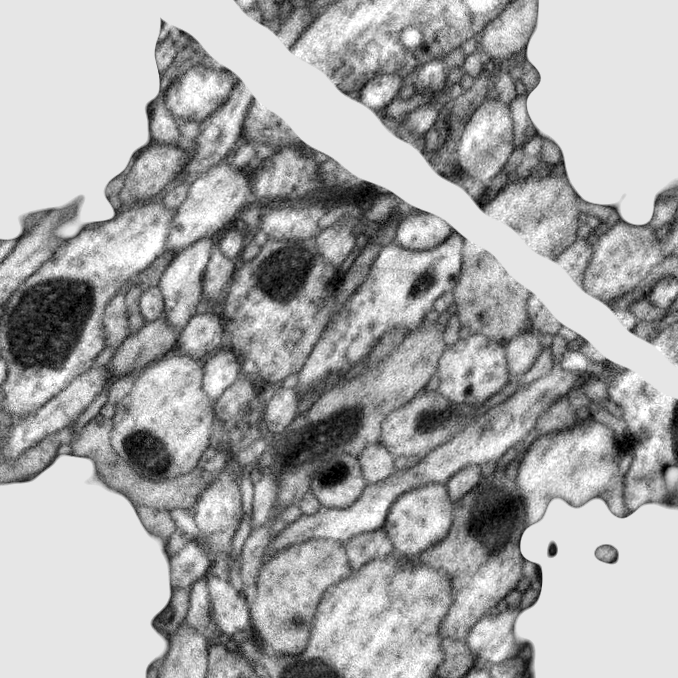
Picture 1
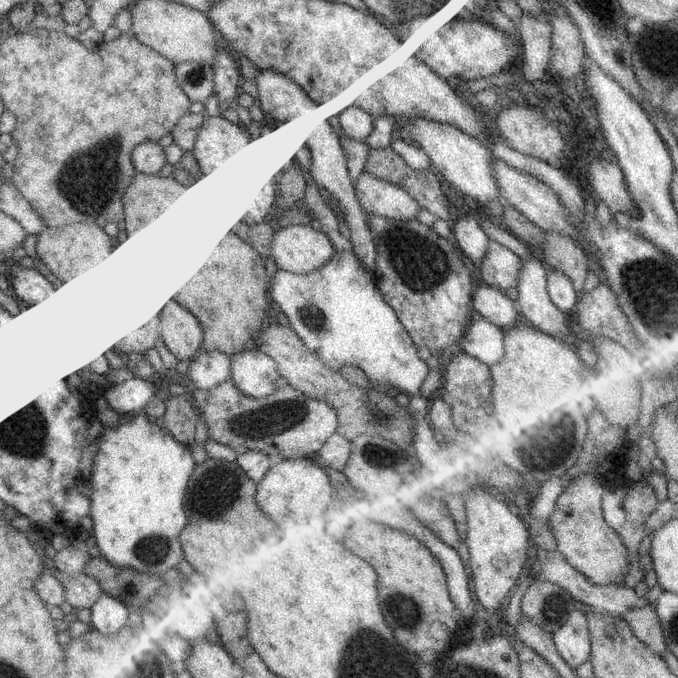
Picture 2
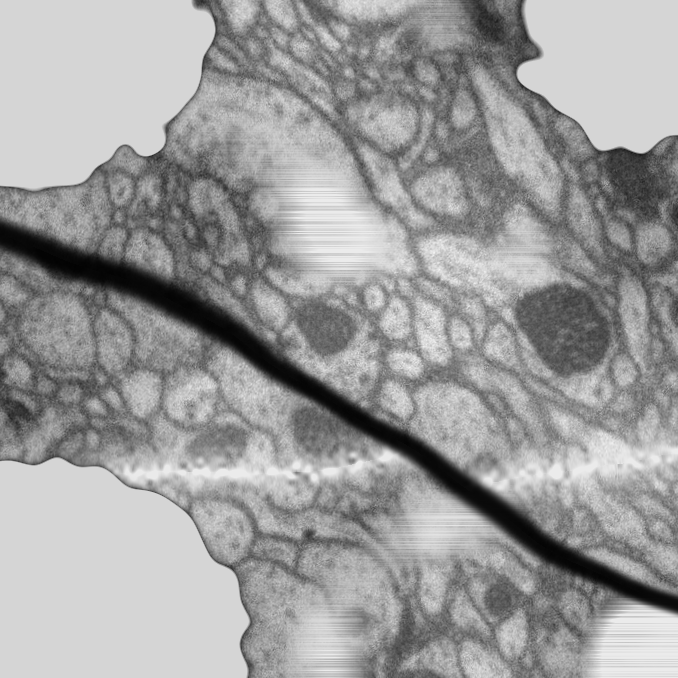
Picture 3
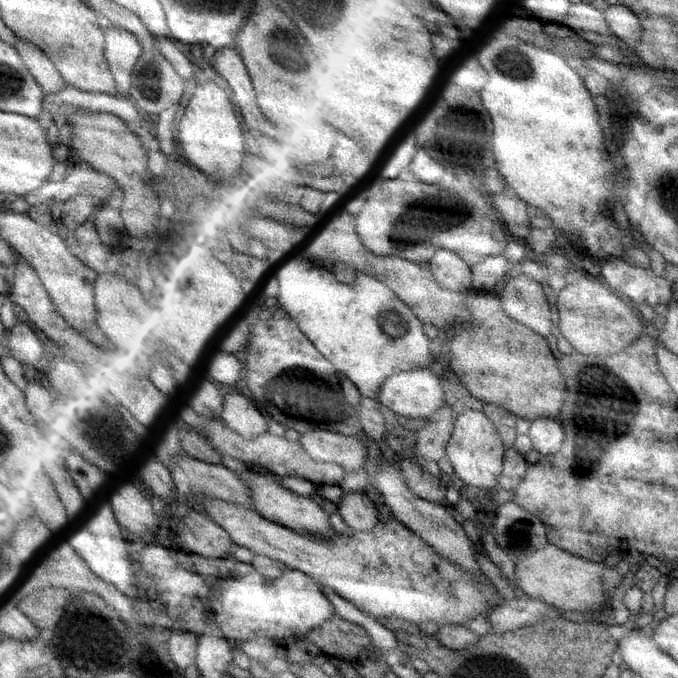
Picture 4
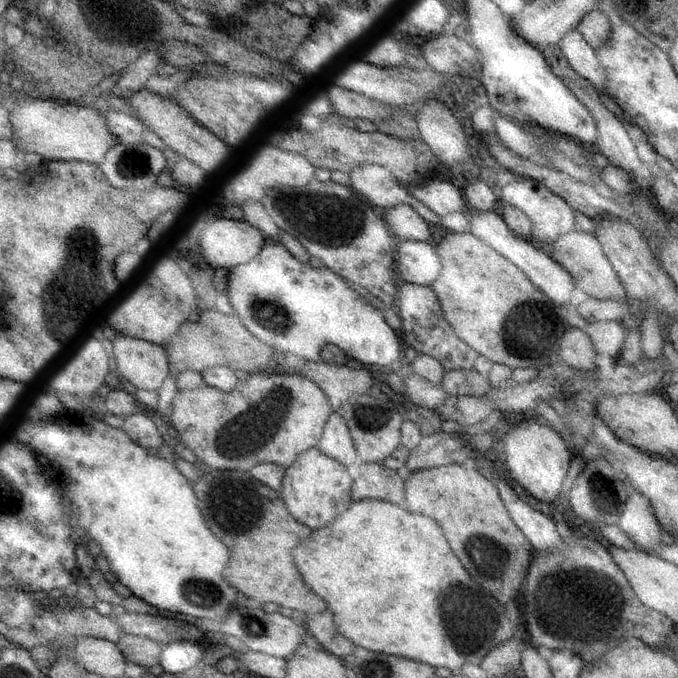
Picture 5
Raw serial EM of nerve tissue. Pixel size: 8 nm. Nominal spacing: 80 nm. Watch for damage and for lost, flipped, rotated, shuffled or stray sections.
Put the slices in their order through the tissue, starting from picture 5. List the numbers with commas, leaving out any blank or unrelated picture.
5, 4, 2, 3, 1

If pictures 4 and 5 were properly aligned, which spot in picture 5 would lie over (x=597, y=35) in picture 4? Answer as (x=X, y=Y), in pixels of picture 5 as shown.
(x=134, y=641)

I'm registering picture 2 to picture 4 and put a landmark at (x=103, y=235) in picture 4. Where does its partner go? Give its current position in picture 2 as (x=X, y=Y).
(x=620, y=471)

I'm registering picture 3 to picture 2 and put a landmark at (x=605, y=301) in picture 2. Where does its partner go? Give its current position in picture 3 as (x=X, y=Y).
(x=507, y=340)

